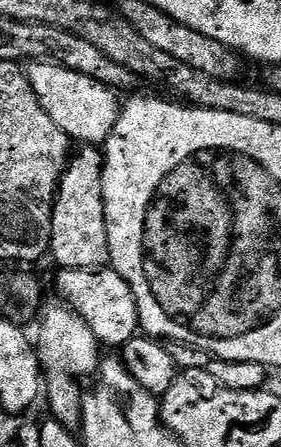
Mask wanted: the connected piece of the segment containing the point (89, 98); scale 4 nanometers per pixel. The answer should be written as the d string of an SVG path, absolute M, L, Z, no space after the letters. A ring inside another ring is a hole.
M30 62L27 67L27 74L35 97L39 97L39 105L47 113L47 117L51 117L51 121L55 121L55 125L59 125L59 129L63 129L63 133L69 135L70 140L81 145L103 145L112 137L123 106L122 100L120 98L117 100L118 92L114 88L103 85L83 73L63 69L57 63Z

